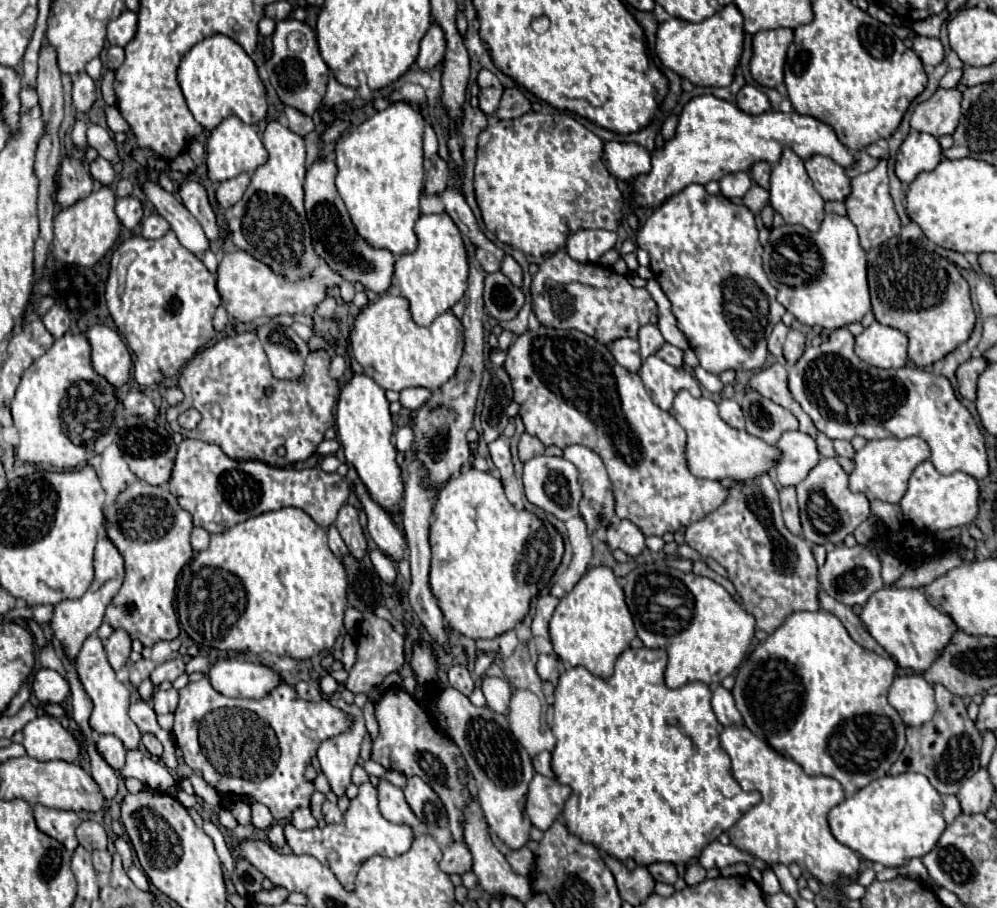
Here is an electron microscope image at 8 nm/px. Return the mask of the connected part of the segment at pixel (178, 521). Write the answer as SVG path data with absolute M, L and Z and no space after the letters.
M144 480L128 484L104 508L104 534L124 558L126 576L122 588L106 608L106 622L118 630L126 630L130 638L152 648L160 640L174 640L180 632L172 606L176 578L192 560L190 546L192 516L180 508L168 486L150 486Z

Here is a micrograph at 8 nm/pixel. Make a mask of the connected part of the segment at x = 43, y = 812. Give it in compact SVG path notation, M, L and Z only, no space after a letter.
M36 804L34 806L34 818L36 818L38 828L44 834L62 842L70 852L78 846L74 830L82 820L76 812L72 812L72 810L68 810L68 812L66 810L54 810L54 808L46 808L46 806Z

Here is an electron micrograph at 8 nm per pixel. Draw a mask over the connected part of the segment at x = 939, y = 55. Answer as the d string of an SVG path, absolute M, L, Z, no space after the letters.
M916 34L912 38L912 50L918 54L922 64L926 64L926 66L936 66L944 60L944 48L938 38L928 38L928 36Z

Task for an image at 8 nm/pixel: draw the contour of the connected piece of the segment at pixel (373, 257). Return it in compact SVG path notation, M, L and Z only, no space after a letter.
M316 158L306 170L306 182L304 182L306 214L308 214L308 222L312 226L312 238L314 238L316 252L334 270L338 270L346 280L362 282L368 290L374 290L380 294L392 282L394 256L388 250L372 250L356 234L356 230L348 218L346 206L334 186L334 176L336 176L336 164L332 164L332 160L328 160L328 158Z

